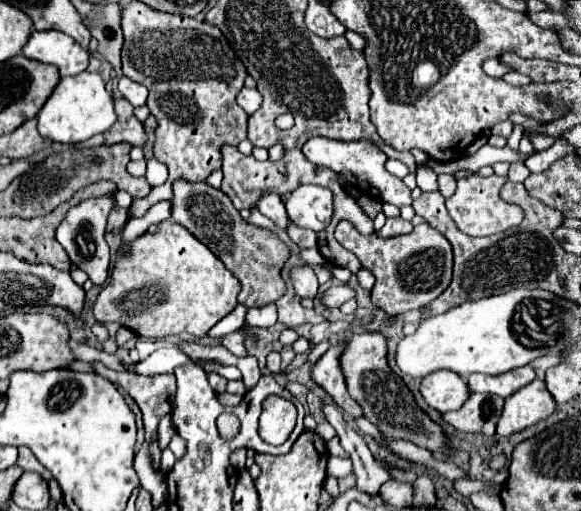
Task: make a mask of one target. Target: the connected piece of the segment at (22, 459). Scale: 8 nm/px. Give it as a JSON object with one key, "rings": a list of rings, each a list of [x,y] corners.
{"rings":[[[22,446],[22,448],[18,448],[18,466],[22,468],[22,470],[26,470],[26,472],[38,472],[44,480],[50,480],[52,478],[52,474],[32,456],[32,452],[26,448],[26,446]]]}

